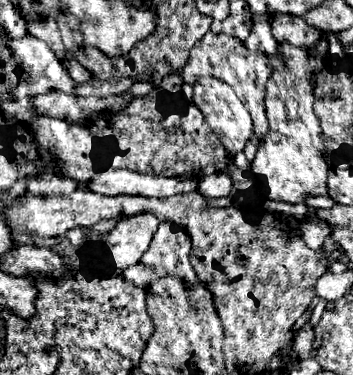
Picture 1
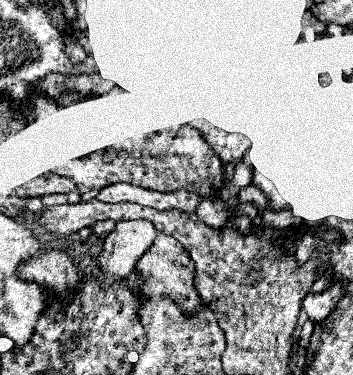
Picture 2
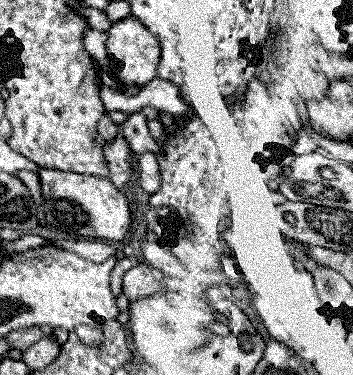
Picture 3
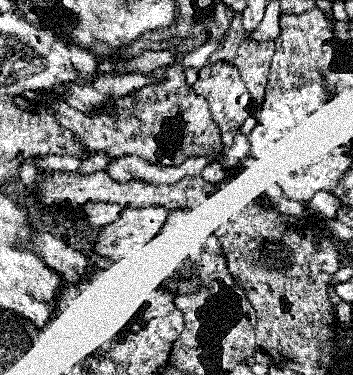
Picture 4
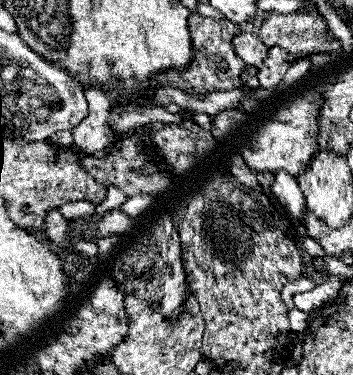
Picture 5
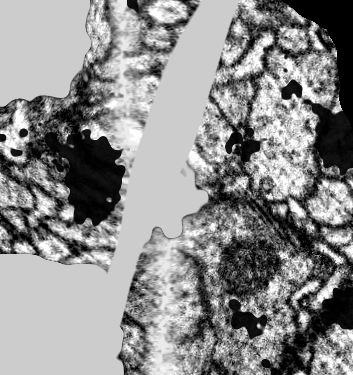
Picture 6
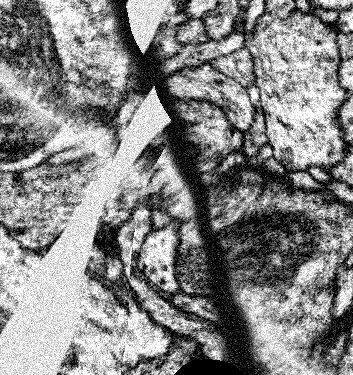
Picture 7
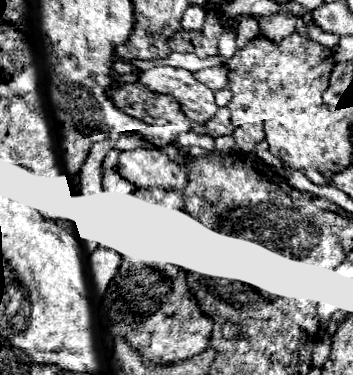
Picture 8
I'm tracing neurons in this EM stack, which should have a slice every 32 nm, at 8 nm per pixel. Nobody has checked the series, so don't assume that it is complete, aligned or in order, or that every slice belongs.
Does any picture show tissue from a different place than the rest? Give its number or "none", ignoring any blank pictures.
3

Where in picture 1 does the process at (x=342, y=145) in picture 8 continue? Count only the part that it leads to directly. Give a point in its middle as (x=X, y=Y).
(x=292, y=165)

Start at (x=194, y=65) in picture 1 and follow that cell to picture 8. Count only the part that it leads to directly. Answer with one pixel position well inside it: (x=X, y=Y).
(x=214, y=79)

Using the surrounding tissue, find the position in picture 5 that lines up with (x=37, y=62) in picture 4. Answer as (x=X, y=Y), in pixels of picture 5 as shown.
(x=54, y=99)

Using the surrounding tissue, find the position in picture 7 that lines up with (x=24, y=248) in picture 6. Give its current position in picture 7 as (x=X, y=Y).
(x=114, y=264)

